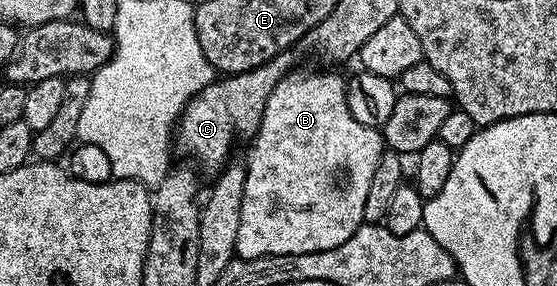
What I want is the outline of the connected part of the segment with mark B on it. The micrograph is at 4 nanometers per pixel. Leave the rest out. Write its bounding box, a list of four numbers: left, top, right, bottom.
[236,71,386,259]

